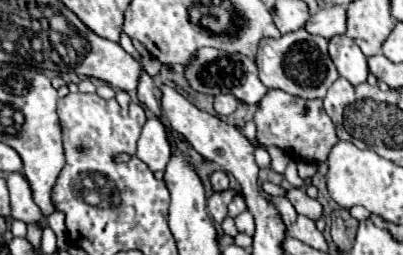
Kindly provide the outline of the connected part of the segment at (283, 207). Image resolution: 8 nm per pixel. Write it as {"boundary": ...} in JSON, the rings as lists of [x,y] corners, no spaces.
{"boundary":[[[278,196],[278,198],[268,198],[276,208],[278,208],[278,212],[280,212],[280,218],[282,218],[282,222],[286,224],[286,228],[290,228],[294,222],[296,222],[296,210],[294,210],[294,206],[284,198],[284,196]]]}

